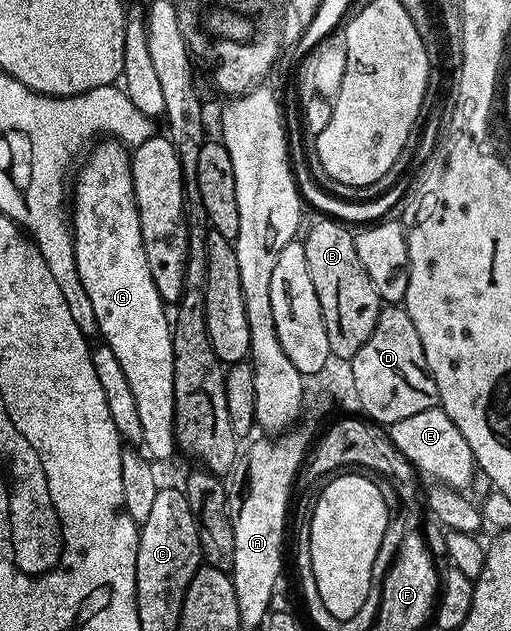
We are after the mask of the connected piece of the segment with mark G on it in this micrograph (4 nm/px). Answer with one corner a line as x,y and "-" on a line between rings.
101,139
88,150
84,158
85,166
78,168
77,186
71,189
71,228
73,231
73,250
75,251
75,267
79,271
79,283
83,283
83,291
87,291
87,299
91,299
91,307
95,311
97,331
100,340
115,353
115,359
119,359
123,367
123,375
127,377
127,384
135,395
135,408
139,411
139,424
143,427
141,441
145,445
144,452
150,458
165,461
177,449
177,436
173,433
173,416
175,415
175,363
173,362
173,331
171,317
165,314
166,302
161,300
159,291
155,287
155,279
151,279
151,267
147,267
147,251
143,251
143,235
139,227
139,211
135,203
135,191
133,190
133,176
131,175
130,150
122,142
116,139

